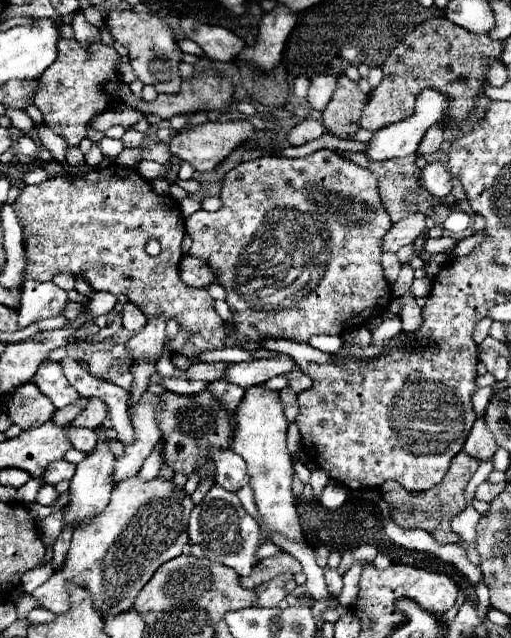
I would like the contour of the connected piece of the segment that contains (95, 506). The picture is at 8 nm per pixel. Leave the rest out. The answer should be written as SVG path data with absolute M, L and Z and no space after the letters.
M99 425L95 427L95 435L97 435L97 443L93 447L91 453L87 453L87 457L77 463L77 471L71 479L71 501L67 505L67 513L65 513L65 523L73 523L79 525L81 521L85 521L91 515L97 515L105 509L105 503L109 503L109 495L113 489L113 463L115 463L115 455L109 447L109 437L107 437L109 427Z

